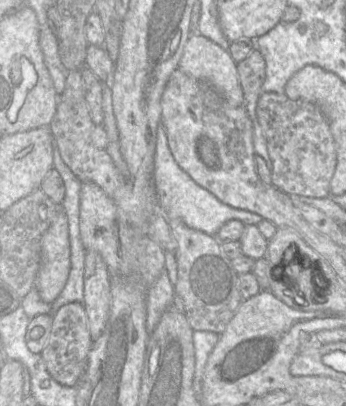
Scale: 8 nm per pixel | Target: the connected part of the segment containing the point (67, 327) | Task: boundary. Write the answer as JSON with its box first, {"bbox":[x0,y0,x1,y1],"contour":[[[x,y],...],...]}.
{"bbox":[40,303,92,386],"contour":[[[83,303],[61,306],[53,317],[48,342],[40,353],[52,378],[63,386],[77,386],[85,372],[92,342]]]}

